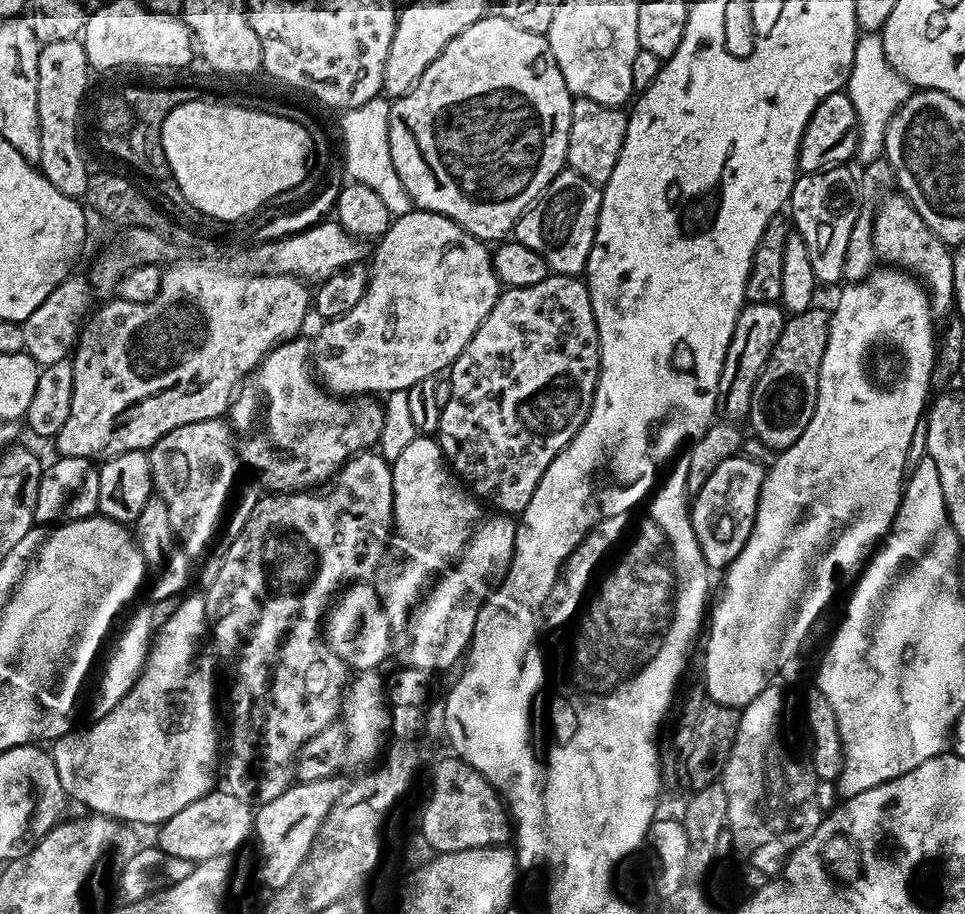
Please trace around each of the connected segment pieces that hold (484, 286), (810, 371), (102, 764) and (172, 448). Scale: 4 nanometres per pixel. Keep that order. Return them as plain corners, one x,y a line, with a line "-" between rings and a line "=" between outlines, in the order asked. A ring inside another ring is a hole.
413,210
405,216
397,216
391,221
384,235
379,237
376,248
376,257
370,263
370,275
368,278
368,289
366,294
362,294
362,302
354,306
345,316
340,316
336,320
329,320
321,323
320,333
316,336
316,341
310,344
310,368
314,373
315,379
329,393
335,394
340,398
352,398
357,394
376,394
380,392
387,394
392,391
408,389
416,382
423,379
433,379
438,377
440,371
451,369
452,364
462,354
466,342
470,342
472,335
478,330
478,326
490,314
490,310
496,305
502,291
502,285
496,272
492,269
492,252
485,241
479,240
477,236
470,235
462,226
455,224
450,218
446,218
437,212
425,212
423,210
=
819,306
789,315
754,382
746,409
748,424
752,427
751,435
770,449
783,450
794,446
812,417
818,390
818,374
828,337
829,315
827,307
824,309
=
203,595
187,596
165,618
161,628
159,625
150,646
148,663
135,687
124,696
113,712
81,727
71,737
70,788
75,799
77,796
88,807
85,809
93,813
112,816
115,820
123,820
133,826
159,826
174,818
178,810
186,810
190,802
202,798
217,787
220,716
216,713
216,660
204,649
204,639
210,636
210,605
=
217,418
178,426
178,430
170,430
170,434
158,438
158,442
154,442
152,447
147,449
155,495
166,506
166,518
169,519
170,530
176,537
176,543
193,562
204,560
207,556
223,557
232,540
242,534
246,522
252,517
254,496
236,489
238,452
233,447
232,440
228,437
228,428
223,422
223,419

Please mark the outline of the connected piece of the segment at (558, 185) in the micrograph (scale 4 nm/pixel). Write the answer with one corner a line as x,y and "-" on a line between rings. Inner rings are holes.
561,170
542,190
542,194
518,218
514,239
530,246
546,262
549,273
579,277
587,269
588,255
596,237
602,192
582,174

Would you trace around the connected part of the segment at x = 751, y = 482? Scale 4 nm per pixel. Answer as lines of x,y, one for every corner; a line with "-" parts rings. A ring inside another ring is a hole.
737,454
726,458
726,462
722,462
722,466
718,466
718,470
710,474
710,478
706,478
706,486
695,493
690,504
692,529
709,569
727,569
746,546
752,533
754,498
760,495
765,475
764,465
752,461
748,456

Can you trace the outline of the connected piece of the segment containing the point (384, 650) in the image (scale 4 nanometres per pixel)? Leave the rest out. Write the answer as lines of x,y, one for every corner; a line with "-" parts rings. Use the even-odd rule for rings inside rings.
357,582
351,585
351,587
339,597
339,600
341,599
340,605
338,605
338,600
335,607
331,609
330,624
332,620
332,629
327,629
326,632
327,639
330,641
332,647
339,652
341,658
346,661
349,666
353,669
358,668
356,670
379,669
381,667
379,664
392,652
392,620
388,617
389,609
386,607
386,604
386,609
384,609
384,604
380,601
379,594
371,588
372,586
373,585
368,582

